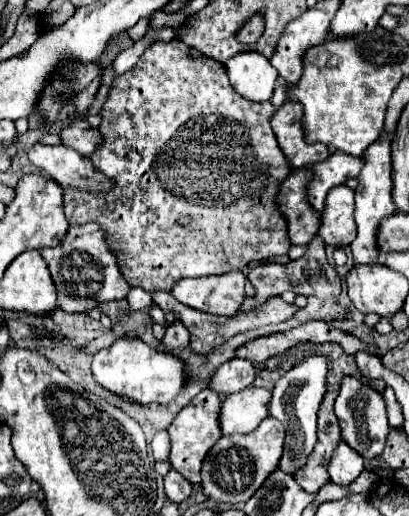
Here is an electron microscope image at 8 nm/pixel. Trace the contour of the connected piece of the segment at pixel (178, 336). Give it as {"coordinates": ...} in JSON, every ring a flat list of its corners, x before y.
{"coordinates":[[179,320,167,328,165,338,163,338,163,346,165,346,167,350,187,348,187,346,189,346,189,332,187,332,187,328,185,328]]}

